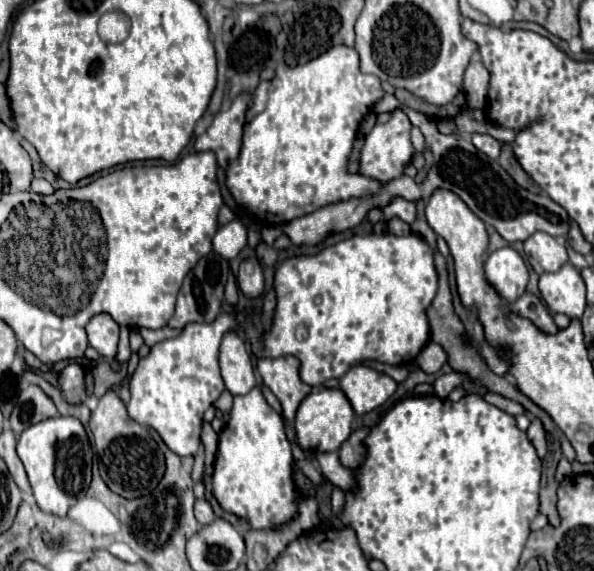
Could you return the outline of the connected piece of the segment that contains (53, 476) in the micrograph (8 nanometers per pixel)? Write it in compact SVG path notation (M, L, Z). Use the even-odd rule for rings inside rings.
M62 415L44 419L22 431L16 451L28 473L38 507L46 513L66 517L66 511L78 501L78 495L84 489L84 481L92 479L92 447L82 423L76 417Z

